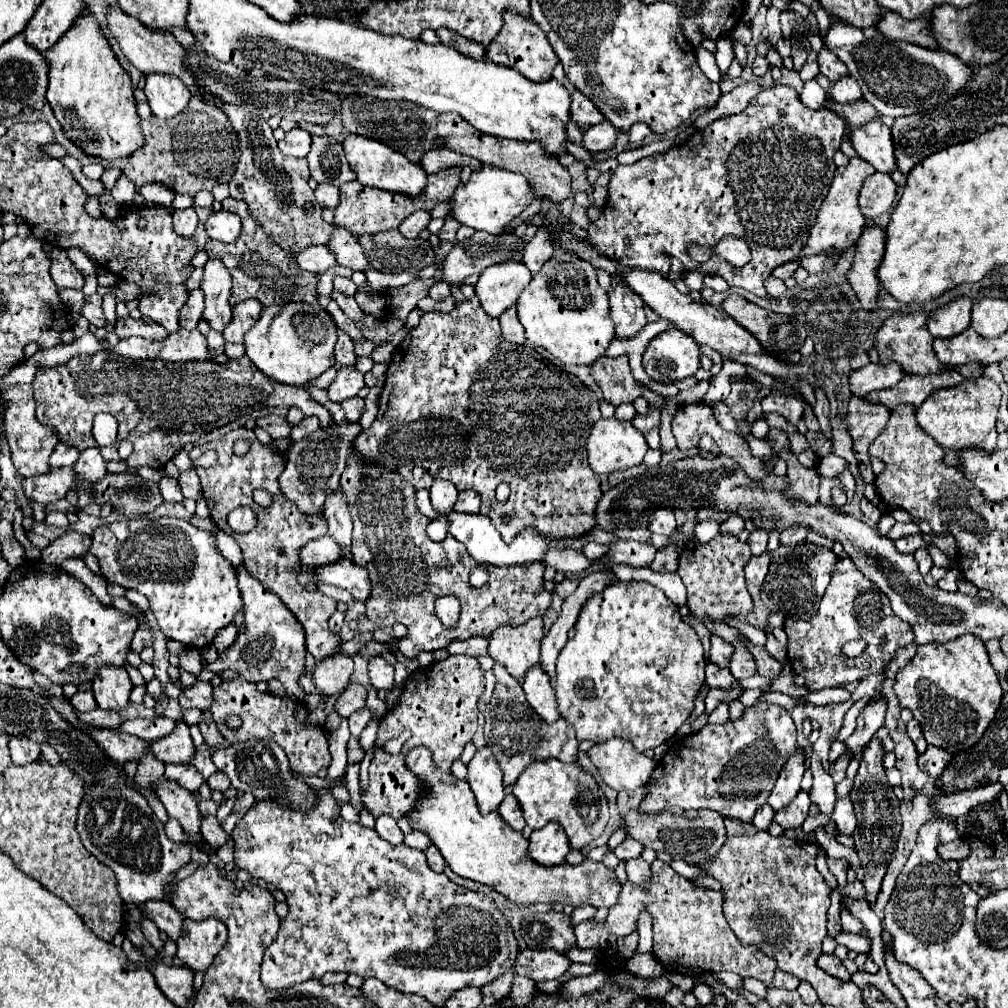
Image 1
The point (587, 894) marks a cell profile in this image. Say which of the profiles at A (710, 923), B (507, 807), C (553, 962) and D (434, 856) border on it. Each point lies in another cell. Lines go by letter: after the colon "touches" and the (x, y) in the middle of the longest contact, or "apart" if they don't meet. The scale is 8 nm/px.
A: touches (617, 899)
B: touches (506, 822)
C: apart
D: touches (440, 852)

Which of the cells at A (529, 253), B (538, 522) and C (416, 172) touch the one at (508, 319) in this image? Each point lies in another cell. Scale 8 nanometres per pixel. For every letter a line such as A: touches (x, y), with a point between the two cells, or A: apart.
A: apart
B: touches (504, 338)
C: apart

